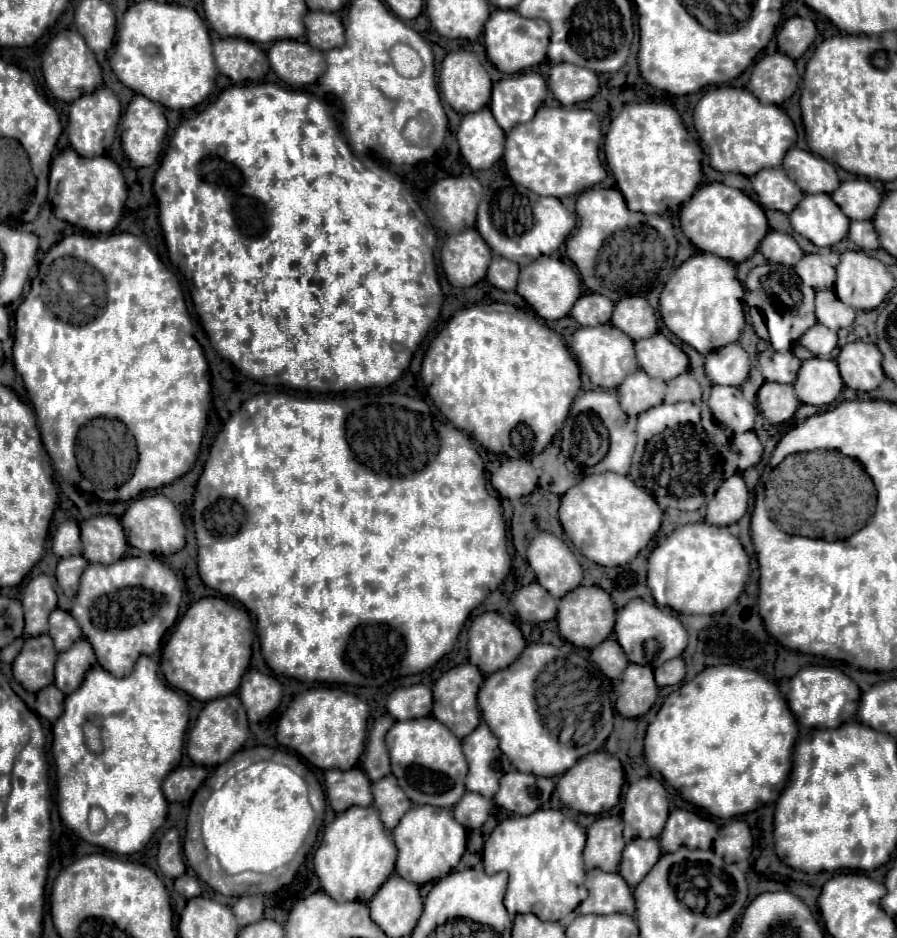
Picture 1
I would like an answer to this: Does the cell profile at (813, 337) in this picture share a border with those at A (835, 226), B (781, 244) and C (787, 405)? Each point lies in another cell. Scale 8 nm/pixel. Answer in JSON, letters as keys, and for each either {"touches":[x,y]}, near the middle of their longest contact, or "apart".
{"A":"apart","B":"apart","C":"apart"}

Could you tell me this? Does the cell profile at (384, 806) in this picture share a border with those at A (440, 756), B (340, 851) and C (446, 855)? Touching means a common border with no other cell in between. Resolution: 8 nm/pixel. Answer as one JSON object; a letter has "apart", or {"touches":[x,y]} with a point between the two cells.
{"A":{"touches":[401,788]},"B":{"touches":[379,818]},"C":{"touches":[401,817]}}

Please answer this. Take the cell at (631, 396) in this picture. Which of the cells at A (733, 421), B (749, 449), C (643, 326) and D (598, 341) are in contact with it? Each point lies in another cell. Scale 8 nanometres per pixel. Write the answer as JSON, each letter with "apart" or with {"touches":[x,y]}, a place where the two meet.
{"A":"apart","B":"apart","C":"apart","D":{"touches":[626,377]}}

